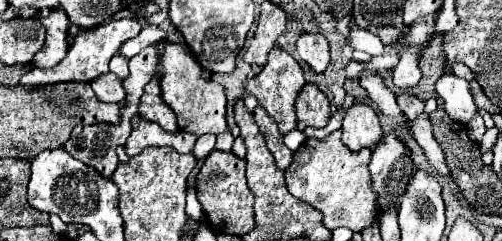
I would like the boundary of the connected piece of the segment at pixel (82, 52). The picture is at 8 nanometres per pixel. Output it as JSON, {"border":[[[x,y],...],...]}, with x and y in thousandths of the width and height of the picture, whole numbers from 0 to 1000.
{"border":[[[221,79],[213,95],[201,95],[185,120],[161,120],[137,195],[137,220],[118,253],[118,270],[102,286],[74,286],[66,278],[58,303],[42,320],[42,344],[54,361],[74,361],[74,353],[98,353],[98,344],[122,344],[122,336],[161,336],[161,344],[181,344],[197,311],[217,295],[217,253],[221,237],[237,212],[237,195],[273,154],[273,137],[285,112],[273,95],[273,79]]]}

